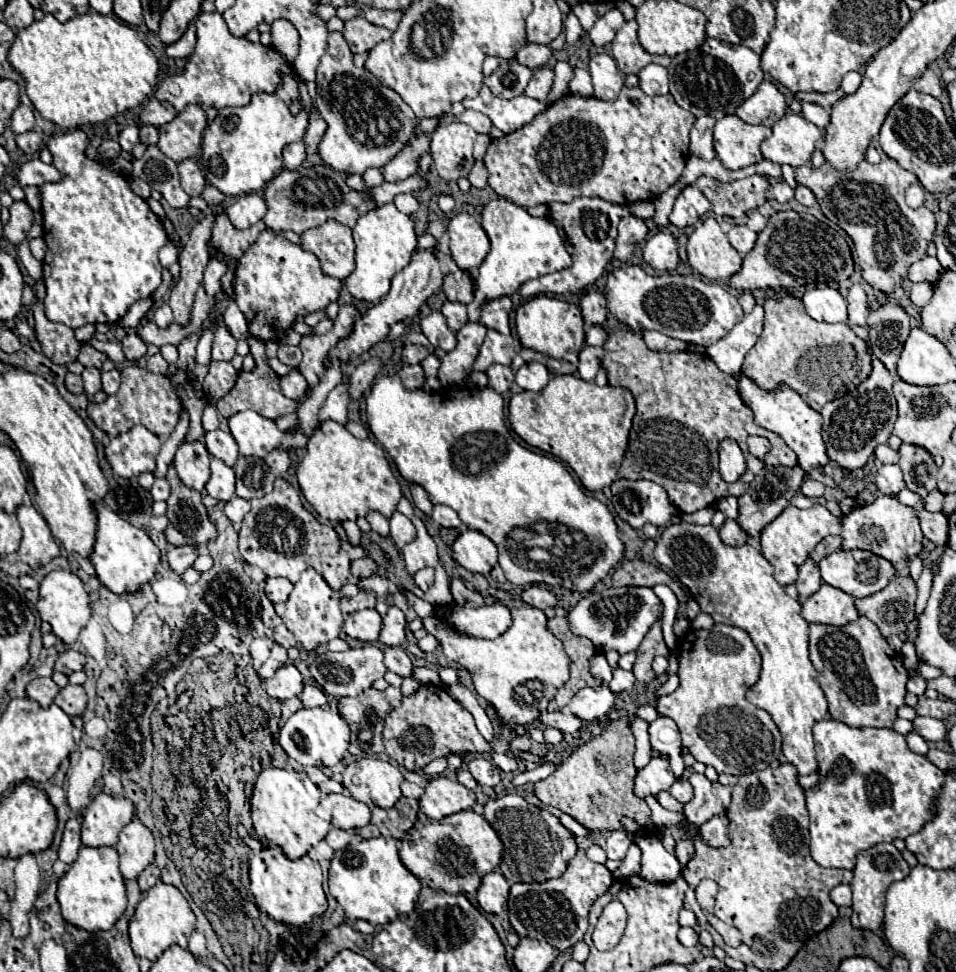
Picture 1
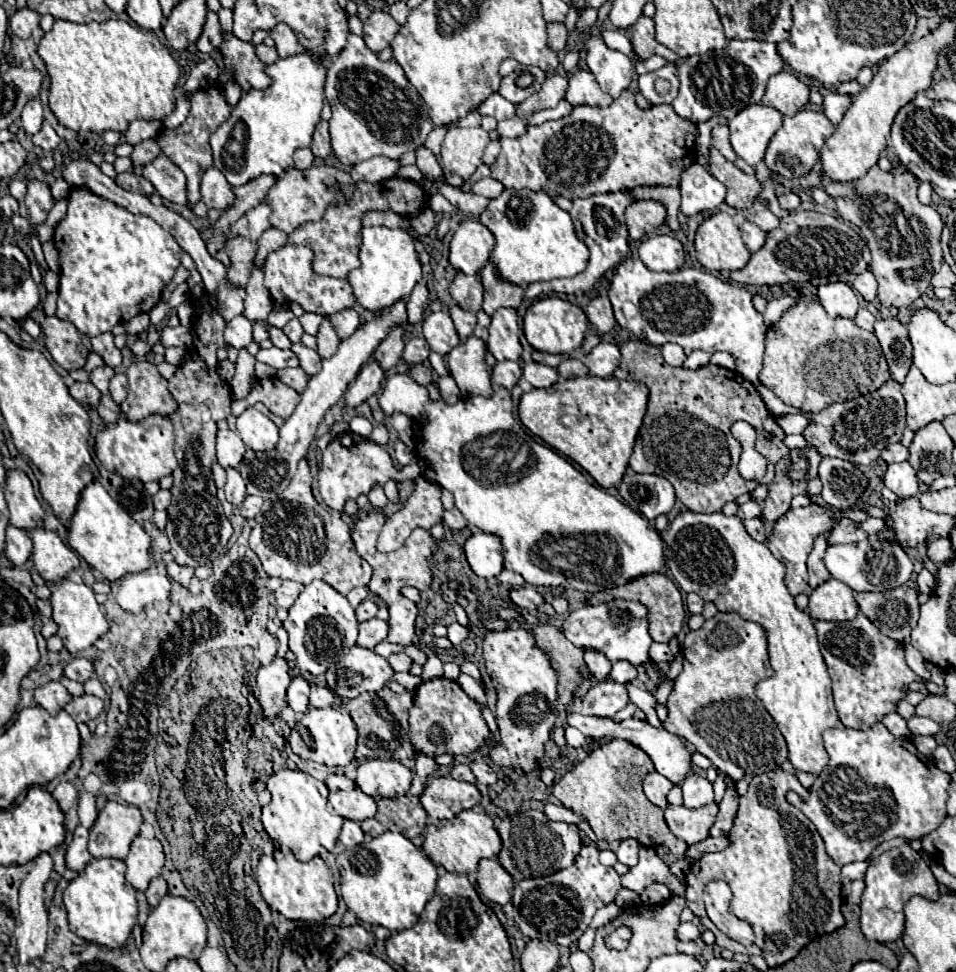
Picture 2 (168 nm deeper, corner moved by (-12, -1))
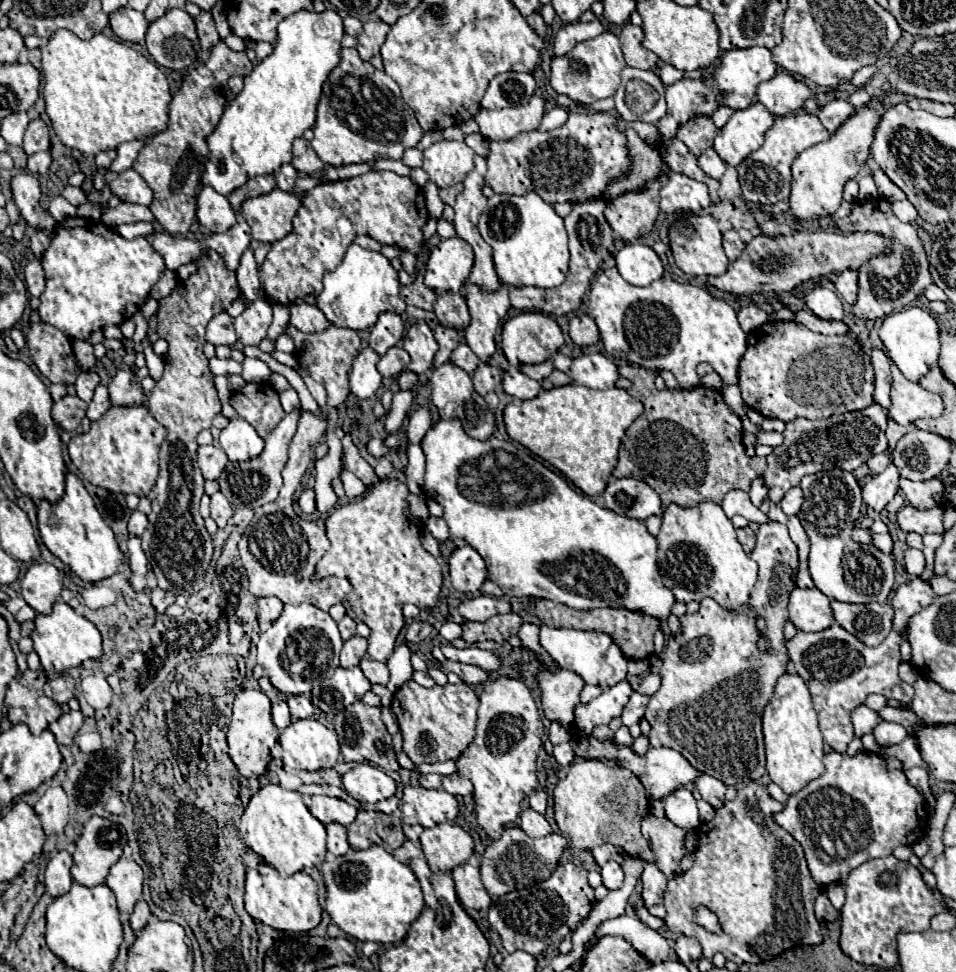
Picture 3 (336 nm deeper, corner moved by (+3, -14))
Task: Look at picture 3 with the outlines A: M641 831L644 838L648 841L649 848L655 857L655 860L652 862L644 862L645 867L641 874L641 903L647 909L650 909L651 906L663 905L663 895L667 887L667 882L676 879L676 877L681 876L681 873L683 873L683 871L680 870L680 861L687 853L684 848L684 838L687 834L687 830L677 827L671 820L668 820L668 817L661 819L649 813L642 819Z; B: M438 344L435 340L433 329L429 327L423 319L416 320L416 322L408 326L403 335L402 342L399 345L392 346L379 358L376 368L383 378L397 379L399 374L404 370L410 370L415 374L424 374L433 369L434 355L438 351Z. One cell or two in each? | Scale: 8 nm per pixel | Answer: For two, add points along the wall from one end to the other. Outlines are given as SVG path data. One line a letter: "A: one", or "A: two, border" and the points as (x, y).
A: two, border (651, 862), (663, 873), (668, 881)
B: two, border (401, 342), (403, 349), (409, 356), (407, 368)

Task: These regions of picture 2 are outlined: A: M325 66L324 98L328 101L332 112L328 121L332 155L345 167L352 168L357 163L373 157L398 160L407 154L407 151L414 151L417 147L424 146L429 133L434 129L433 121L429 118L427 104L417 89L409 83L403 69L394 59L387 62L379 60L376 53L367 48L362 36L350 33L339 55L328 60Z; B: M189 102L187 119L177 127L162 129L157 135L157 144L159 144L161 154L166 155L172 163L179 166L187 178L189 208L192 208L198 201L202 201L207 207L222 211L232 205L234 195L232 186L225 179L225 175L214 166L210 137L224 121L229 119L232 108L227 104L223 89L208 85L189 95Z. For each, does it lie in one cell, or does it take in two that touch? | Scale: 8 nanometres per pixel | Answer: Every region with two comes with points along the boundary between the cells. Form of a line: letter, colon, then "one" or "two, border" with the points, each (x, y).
A: one
B: two, border (213, 166), (211, 165), (201, 175), (199, 183), (200, 200)

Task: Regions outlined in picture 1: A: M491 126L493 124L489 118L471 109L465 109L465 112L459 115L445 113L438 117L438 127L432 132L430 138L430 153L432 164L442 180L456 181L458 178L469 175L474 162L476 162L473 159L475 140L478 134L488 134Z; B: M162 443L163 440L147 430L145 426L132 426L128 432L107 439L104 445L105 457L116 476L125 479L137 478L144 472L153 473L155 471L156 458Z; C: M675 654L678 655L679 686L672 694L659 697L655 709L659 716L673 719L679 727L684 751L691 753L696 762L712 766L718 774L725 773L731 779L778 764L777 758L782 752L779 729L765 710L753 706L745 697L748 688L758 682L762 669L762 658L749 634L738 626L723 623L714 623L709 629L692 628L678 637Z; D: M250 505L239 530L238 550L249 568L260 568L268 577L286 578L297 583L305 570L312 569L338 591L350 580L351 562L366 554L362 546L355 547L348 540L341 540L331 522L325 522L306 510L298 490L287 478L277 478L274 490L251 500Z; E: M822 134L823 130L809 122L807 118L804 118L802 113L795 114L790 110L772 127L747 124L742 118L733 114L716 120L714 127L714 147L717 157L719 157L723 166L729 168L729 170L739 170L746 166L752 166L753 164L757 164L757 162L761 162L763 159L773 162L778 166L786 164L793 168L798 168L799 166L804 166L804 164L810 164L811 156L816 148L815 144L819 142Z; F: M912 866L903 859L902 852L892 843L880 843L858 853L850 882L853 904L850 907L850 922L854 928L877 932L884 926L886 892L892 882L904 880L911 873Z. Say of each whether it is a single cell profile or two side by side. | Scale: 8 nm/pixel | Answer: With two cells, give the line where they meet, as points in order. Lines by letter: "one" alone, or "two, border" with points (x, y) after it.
A: two, border (438, 126), (453, 121), (461, 121), (470, 125), (478, 133)
B: one
C: one
D: one
E: two, border (772, 127), (771, 133), (759, 146), (760, 154), (764, 158)
F: one

